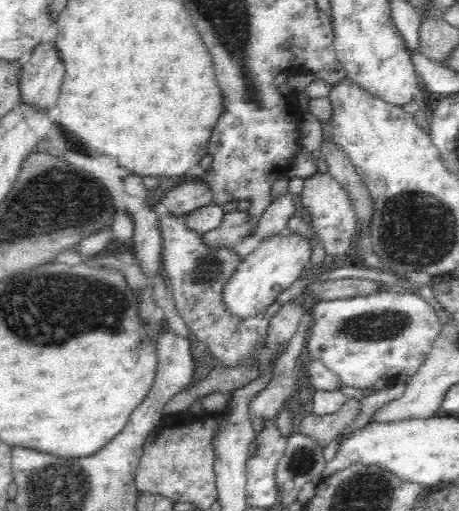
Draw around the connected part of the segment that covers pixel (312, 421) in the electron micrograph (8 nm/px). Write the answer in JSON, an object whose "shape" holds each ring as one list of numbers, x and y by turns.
{"shape":[[347,399,346,403,333,414,319,416,315,413,309,413,302,418,298,426,298,432,311,438,321,447,326,447,335,438,355,416,359,410,359,401,357,399]]}

